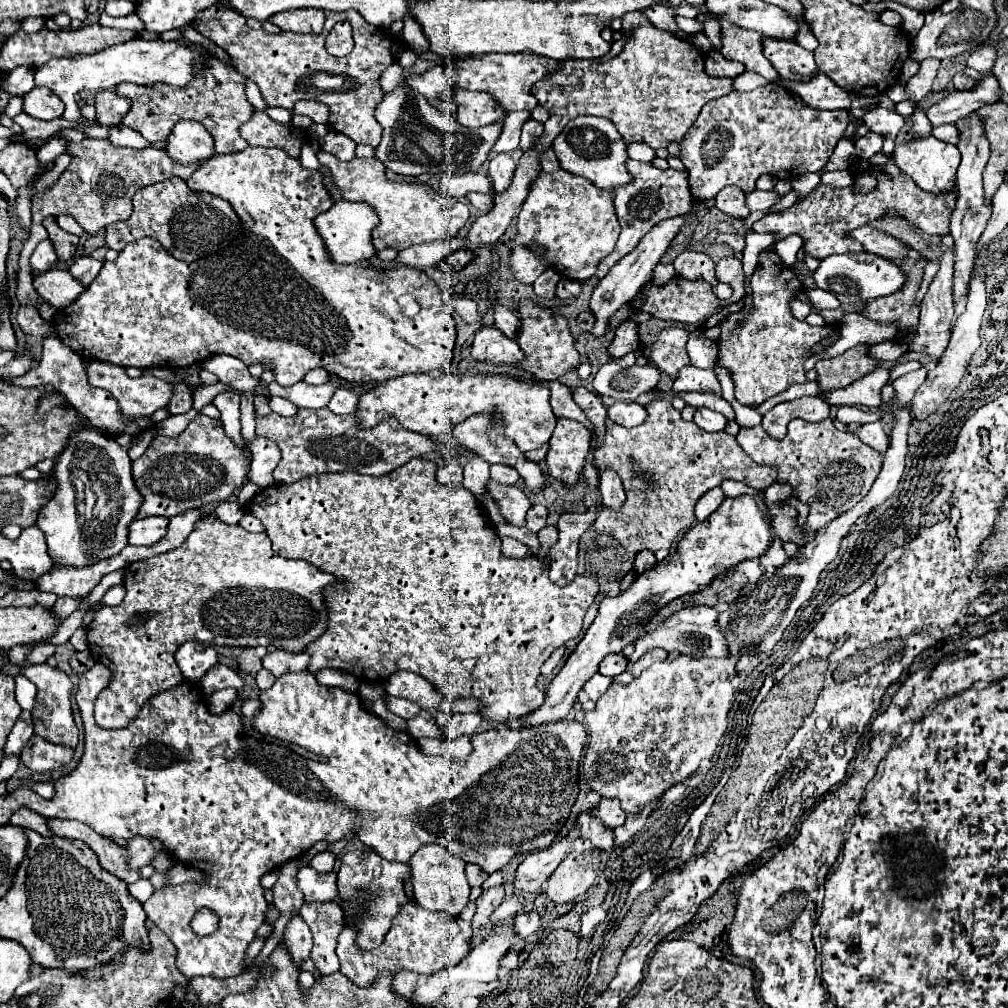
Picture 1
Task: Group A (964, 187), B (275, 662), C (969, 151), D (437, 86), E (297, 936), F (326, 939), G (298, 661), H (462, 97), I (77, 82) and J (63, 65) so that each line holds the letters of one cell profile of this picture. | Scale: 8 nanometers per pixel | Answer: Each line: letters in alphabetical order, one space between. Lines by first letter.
A C
B G
D
E
F
H
I J

